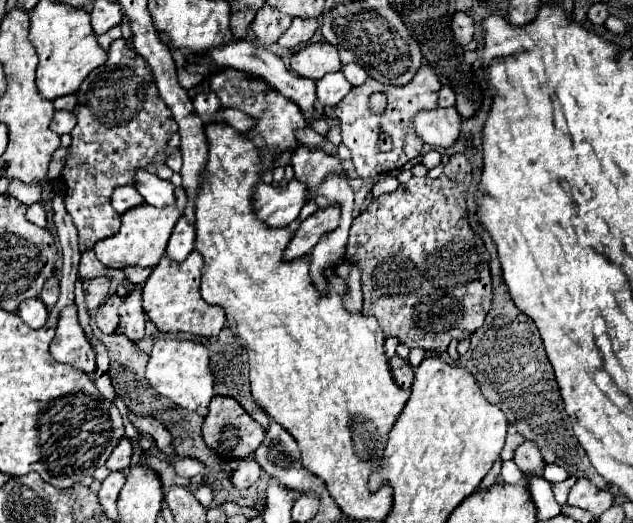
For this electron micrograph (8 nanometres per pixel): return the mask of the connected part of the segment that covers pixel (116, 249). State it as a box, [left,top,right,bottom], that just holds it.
[95,204,183,268]

